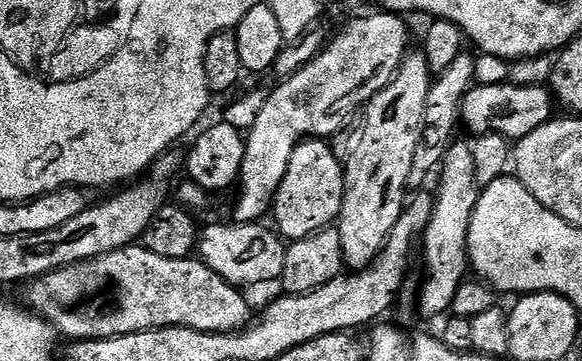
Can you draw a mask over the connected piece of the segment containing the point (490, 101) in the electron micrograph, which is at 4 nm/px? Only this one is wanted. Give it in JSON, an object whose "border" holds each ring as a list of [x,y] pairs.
{"border":[[[509,82],[498,85],[478,84],[470,89],[470,92],[463,98],[463,108],[461,116],[461,127],[467,128],[471,132],[471,137],[477,138],[495,132],[501,136],[505,136],[511,142],[517,142],[525,138],[528,134],[532,134],[532,130],[540,130],[540,126],[544,126],[549,120],[555,119],[556,101],[546,86],[519,86],[519,84],[511,84]]]}

